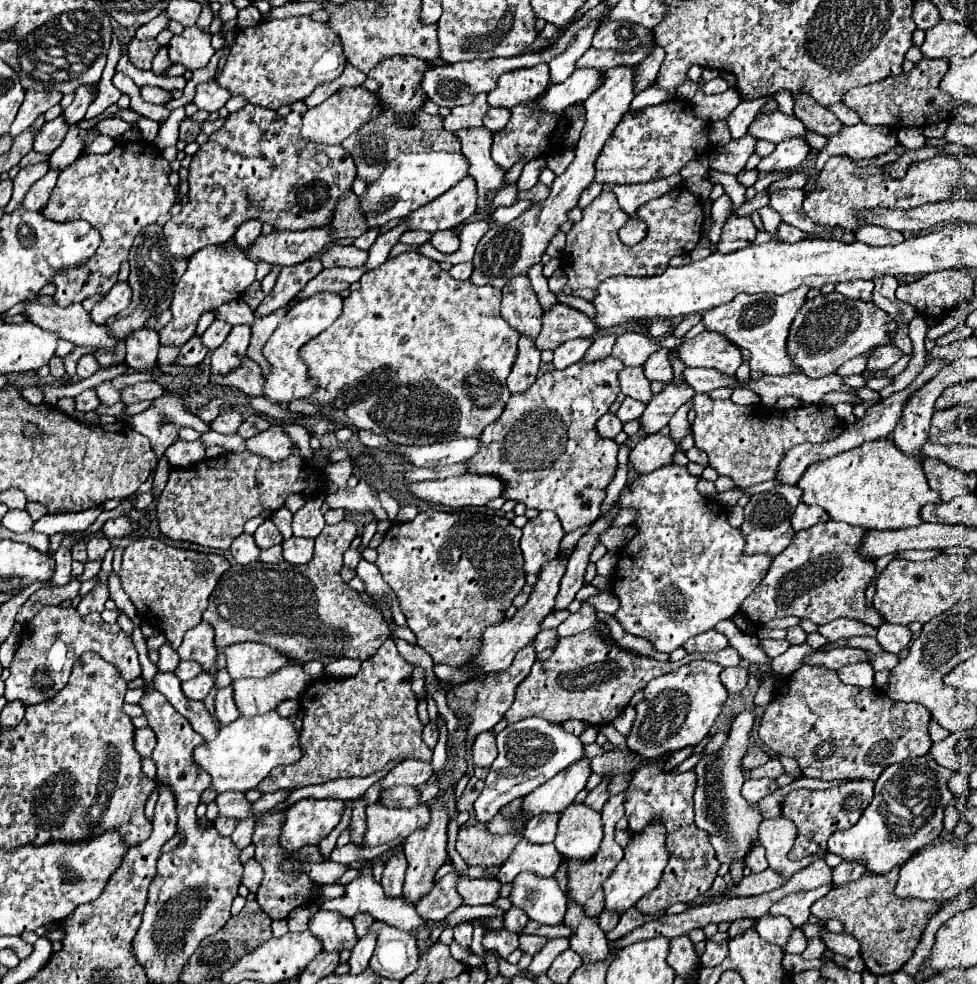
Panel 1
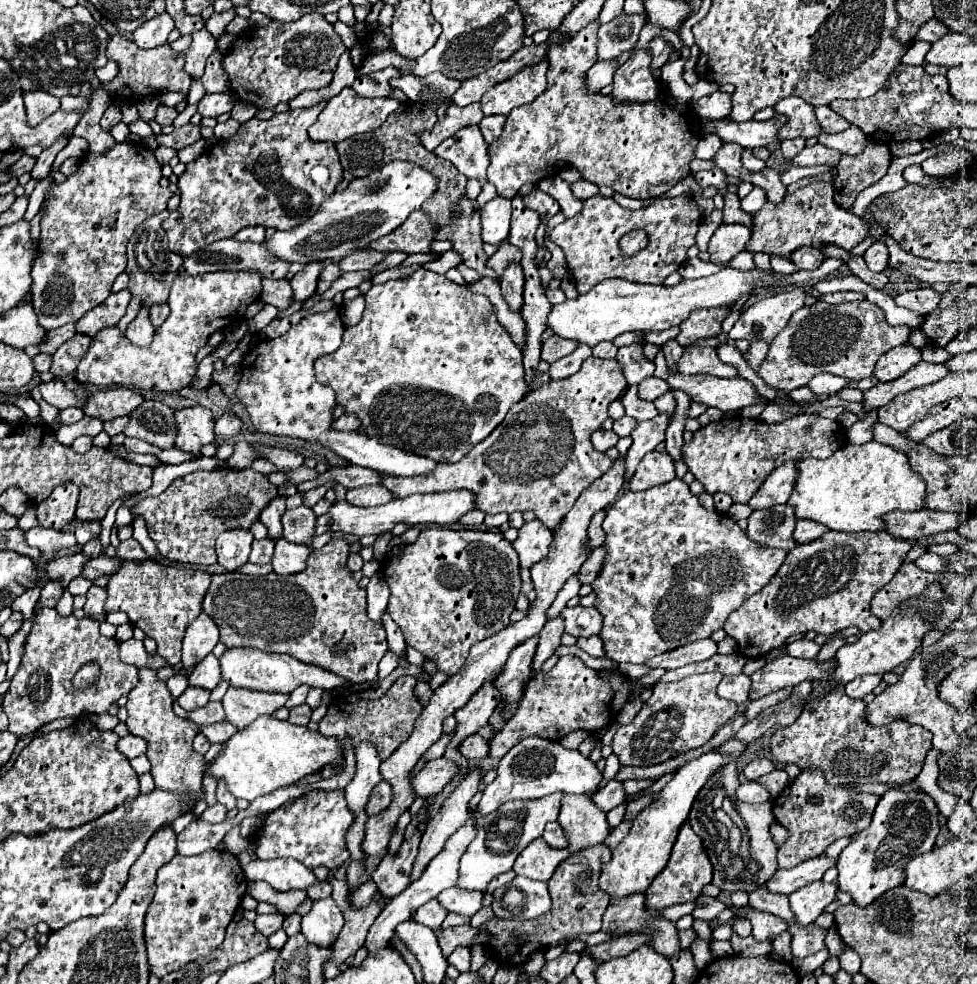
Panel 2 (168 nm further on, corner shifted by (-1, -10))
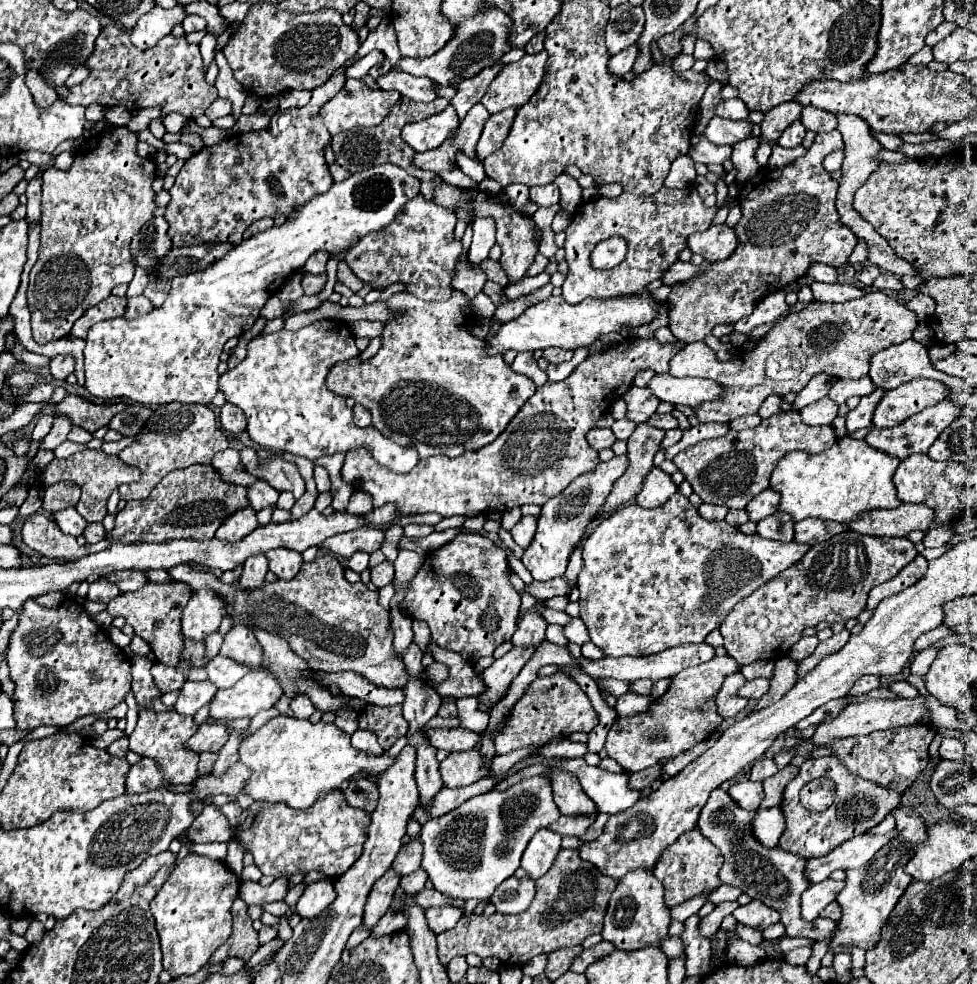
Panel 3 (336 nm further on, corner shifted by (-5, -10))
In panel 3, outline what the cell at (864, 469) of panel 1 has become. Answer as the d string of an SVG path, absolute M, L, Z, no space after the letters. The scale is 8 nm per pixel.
M844 436L820 454L794 450L782 456L772 472L770 488L782 496L778 510L788 512L794 522L804 518L820 518L846 524L864 510L894 508L900 504L892 482L896 468L898 458L888 458L888 454L872 450L866 440Z

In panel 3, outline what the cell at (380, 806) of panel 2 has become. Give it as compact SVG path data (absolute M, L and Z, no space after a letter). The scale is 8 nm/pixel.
M358 778L350 780L344 788L344 798L348 806L352 808L362 808L364 812L372 814L376 810L376 800L378 800L378 786L372 780Z

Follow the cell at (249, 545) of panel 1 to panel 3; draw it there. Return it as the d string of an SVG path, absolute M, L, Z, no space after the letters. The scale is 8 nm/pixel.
M248 506L248 508L242 508L242 510L230 514L230 516L226 518L226 522L222 522L222 526L216 530L216 536L218 536L220 540L238 542L238 540L242 540L246 534L250 534L256 526L258 526L256 512Z

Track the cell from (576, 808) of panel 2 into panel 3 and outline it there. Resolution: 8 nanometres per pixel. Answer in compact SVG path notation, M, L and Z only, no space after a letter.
M556 770L552 774L552 794L562 814L580 816L596 812L594 802L590 802L590 798L586 798L586 794L582 792L578 778L566 770Z

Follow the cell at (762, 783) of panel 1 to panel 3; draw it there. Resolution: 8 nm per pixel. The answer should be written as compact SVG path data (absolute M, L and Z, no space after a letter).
M744 780L744 782L736 782L728 788L730 798L744 810L758 810L760 802L764 798L762 792L762 784L752 782L752 780Z

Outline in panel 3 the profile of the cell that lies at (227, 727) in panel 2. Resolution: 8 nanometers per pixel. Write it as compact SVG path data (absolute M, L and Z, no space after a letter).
M202 724L184 744L186 750L192 750L196 754L200 752L220 752L220 748L226 744L228 738L228 726L224 724Z

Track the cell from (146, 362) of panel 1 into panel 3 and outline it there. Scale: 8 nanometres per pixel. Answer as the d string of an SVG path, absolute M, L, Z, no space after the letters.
M136 296L136 298L128 298L128 304L126 304L126 318L136 318L136 316L142 316L142 314L148 314L152 310L152 302L144 296Z

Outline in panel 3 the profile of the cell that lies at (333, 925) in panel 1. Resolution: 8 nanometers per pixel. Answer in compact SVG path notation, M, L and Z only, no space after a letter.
M324 878L306 886L304 894L296 904L296 912L302 918L314 918L322 914L322 910L326 910L330 902L334 902L334 886L332 886L332 878Z

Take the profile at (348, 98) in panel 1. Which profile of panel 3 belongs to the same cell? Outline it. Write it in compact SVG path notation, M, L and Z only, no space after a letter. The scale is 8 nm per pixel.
M346 80L342 90L320 108L320 118L324 120L330 134L338 134L356 126L376 126L388 116L388 112L398 100L400 94L396 90L372 90L362 80Z

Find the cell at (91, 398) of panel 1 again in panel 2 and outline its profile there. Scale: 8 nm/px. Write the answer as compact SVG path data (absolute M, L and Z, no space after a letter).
M64 408L58 416L58 424L74 424L78 420L84 418L84 412L82 408Z

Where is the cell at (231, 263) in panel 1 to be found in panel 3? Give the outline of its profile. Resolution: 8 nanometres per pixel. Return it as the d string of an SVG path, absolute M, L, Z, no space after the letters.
M382 164L362 170L340 184L332 184L328 192L318 194L316 198L306 202L282 226L272 226L266 232L254 234L254 238L248 238L242 244L234 246L228 254L224 254L224 258L204 270L172 278L170 294L160 308L154 308L146 316L134 320L114 318L94 324L88 330L84 348L86 390L102 400L120 398L136 404L210 404L210 400L218 392L216 366L220 362L224 344L230 338L242 336L254 326L254 322L260 318L260 310L266 304L266 298L270 298L294 270L302 268L308 256L312 256L316 250L326 250L328 254L338 256L346 252L354 242L358 242L358 238L362 238L364 234L386 228L394 220L394 214L398 214L398 210L418 192L418 180L400 166Z

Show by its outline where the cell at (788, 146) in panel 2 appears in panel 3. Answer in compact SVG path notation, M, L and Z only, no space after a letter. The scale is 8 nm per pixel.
M796 120L796 122L792 122L792 124L782 132L782 136L778 138L778 144L780 144L780 146L786 146L786 148L800 146L804 134L806 134L806 128L802 126L800 120Z

